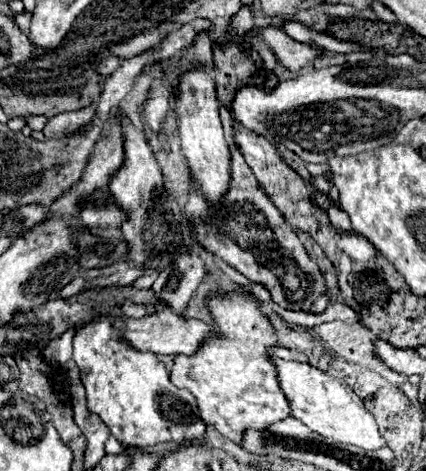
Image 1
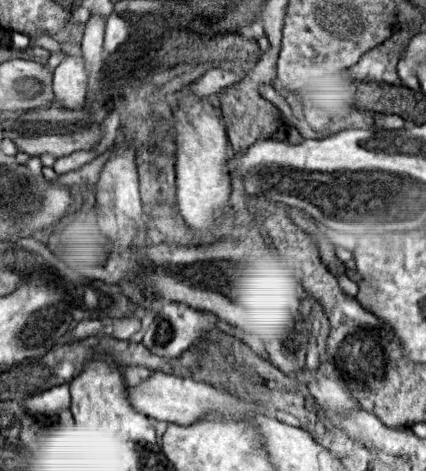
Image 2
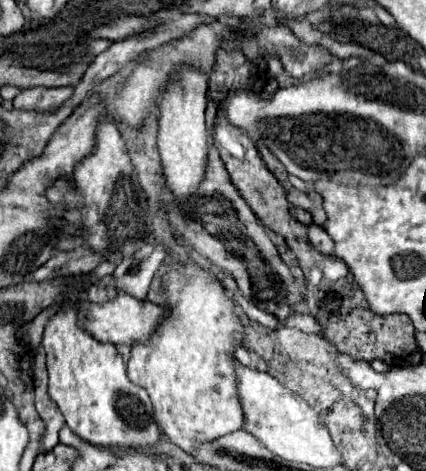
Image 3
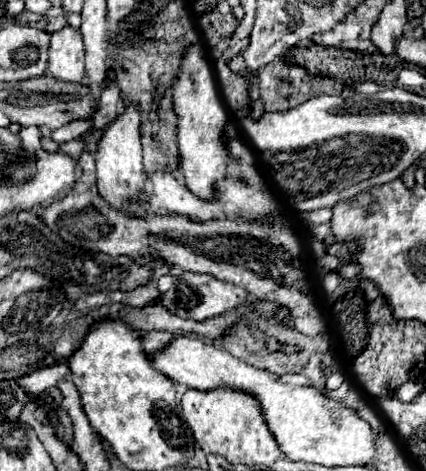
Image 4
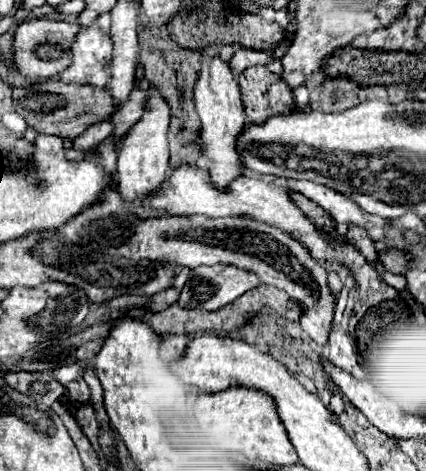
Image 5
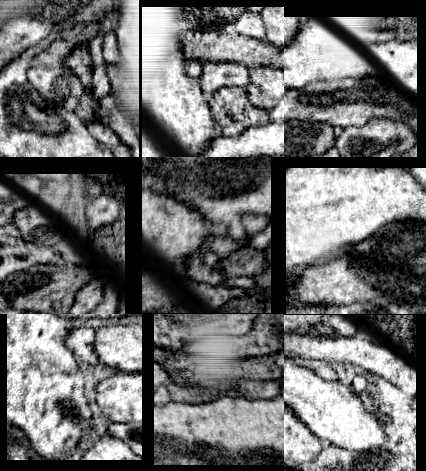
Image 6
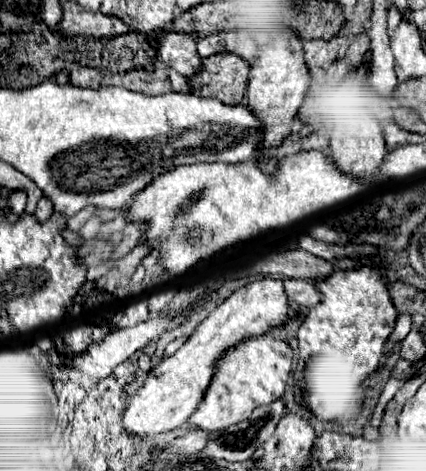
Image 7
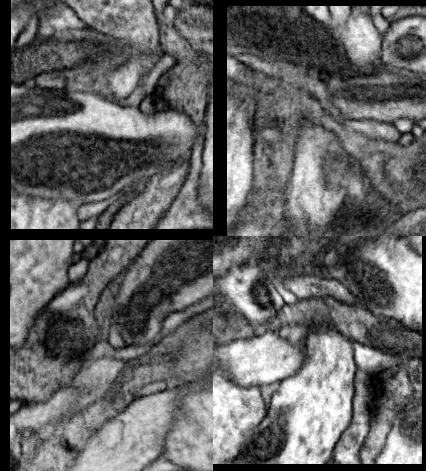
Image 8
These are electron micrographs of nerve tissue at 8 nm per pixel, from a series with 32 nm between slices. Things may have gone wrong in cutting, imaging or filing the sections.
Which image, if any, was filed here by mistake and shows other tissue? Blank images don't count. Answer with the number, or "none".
none

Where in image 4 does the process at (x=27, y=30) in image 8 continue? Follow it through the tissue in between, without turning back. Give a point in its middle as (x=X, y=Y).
(x=389, y=31)

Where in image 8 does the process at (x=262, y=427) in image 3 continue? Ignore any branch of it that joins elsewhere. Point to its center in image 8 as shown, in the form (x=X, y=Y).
(x=127, y=442)

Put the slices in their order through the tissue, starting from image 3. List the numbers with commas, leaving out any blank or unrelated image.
3, 1, 8, 2, 4, 5, 7, 6

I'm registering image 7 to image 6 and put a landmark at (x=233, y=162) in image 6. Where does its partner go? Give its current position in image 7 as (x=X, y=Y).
(x=89, y=158)

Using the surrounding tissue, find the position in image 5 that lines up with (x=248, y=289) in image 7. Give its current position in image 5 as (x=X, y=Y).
(x=226, y=345)

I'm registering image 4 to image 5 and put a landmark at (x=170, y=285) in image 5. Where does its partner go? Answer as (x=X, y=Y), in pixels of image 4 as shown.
(x=153, y=284)

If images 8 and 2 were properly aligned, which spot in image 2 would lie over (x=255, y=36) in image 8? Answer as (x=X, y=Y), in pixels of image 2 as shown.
(x=176, y=55)

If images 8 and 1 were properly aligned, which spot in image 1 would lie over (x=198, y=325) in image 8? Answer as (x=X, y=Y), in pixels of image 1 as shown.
(x=239, y=297)

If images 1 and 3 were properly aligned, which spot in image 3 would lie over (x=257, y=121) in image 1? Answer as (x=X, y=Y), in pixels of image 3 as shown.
(x=243, y=121)

